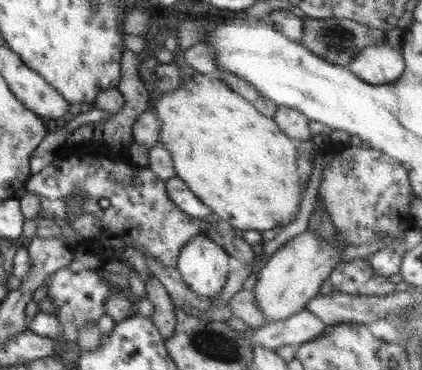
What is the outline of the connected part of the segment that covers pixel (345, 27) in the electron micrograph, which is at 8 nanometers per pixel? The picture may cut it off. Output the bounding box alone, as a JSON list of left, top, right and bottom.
[299,16,386,67]

